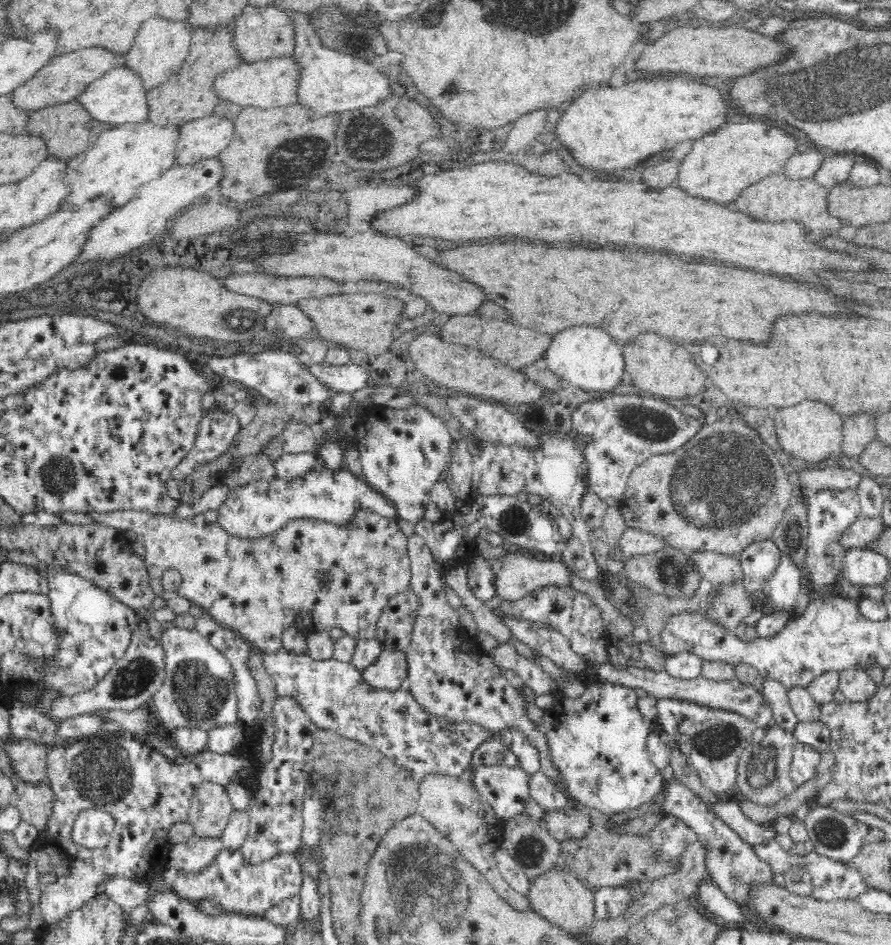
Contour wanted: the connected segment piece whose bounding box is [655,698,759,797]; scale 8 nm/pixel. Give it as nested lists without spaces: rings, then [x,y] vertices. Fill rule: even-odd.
[[[682,699],[655,700],[655,709],[660,724],[673,736],[680,754],[692,770],[696,770],[702,786],[722,797],[734,793],[739,760],[751,758],[759,752],[759,748],[751,742],[756,723],[734,712],[699,706]]]

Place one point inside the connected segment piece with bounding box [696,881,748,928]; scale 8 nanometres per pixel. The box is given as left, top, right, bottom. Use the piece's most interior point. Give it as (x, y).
(711, 897)

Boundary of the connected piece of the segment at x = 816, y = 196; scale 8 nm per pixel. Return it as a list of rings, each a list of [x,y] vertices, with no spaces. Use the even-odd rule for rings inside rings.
[[[782,170],[768,178],[744,187],[735,198],[733,207],[750,213],[756,220],[768,222],[802,222],[815,231],[826,231],[833,221],[826,208],[827,187],[816,178],[790,177]]]

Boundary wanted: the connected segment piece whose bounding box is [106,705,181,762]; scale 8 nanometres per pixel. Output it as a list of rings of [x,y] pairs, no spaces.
[[[150,706],[138,707],[129,711],[106,711],[114,720],[123,726],[123,733],[138,741],[144,742],[150,748],[166,755],[173,762],[180,760],[181,754],[177,750],[174,740],[157,718]]]

